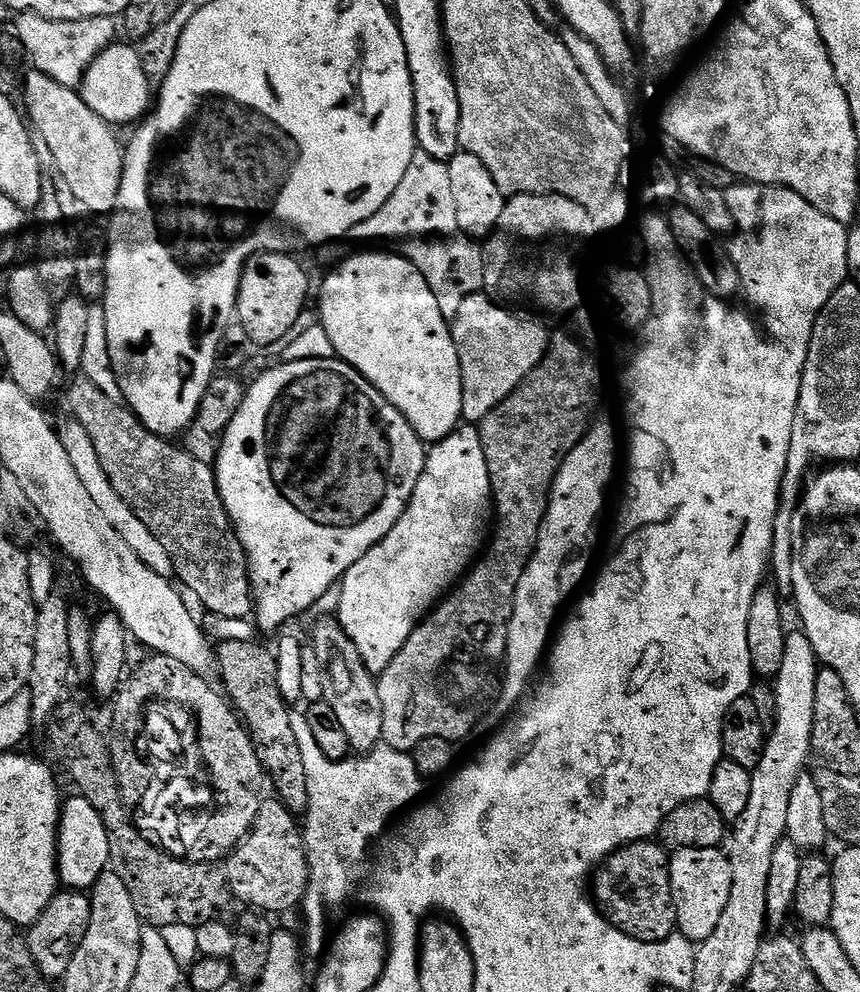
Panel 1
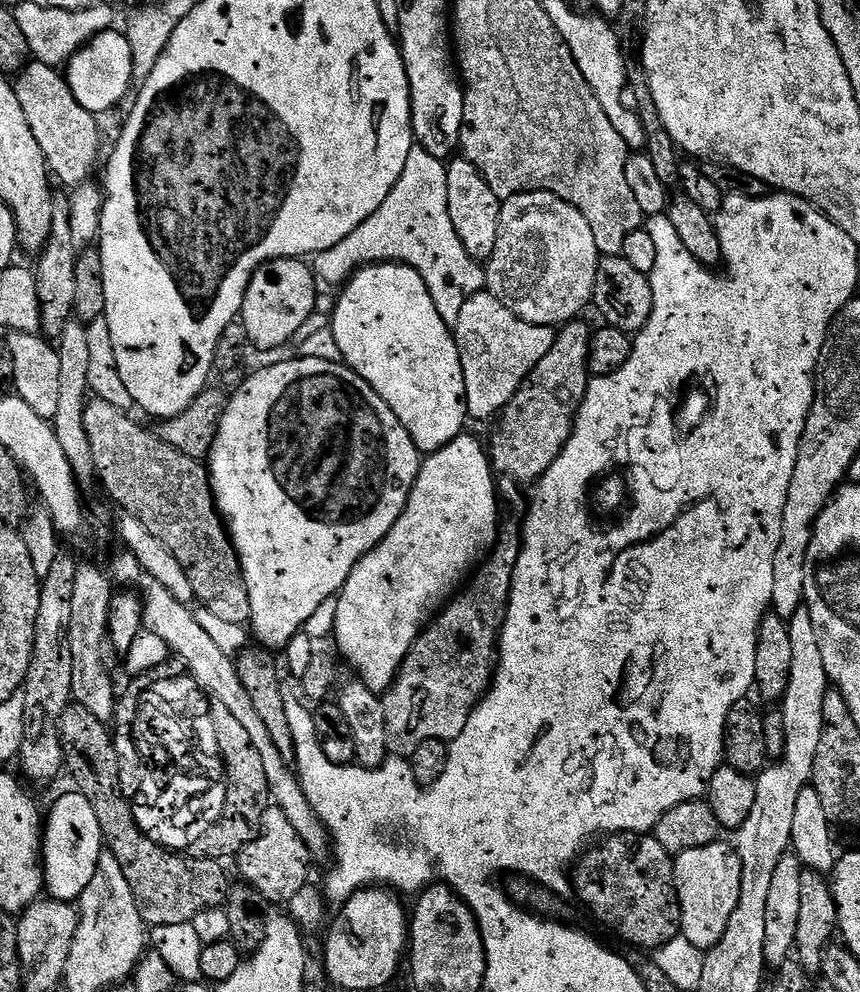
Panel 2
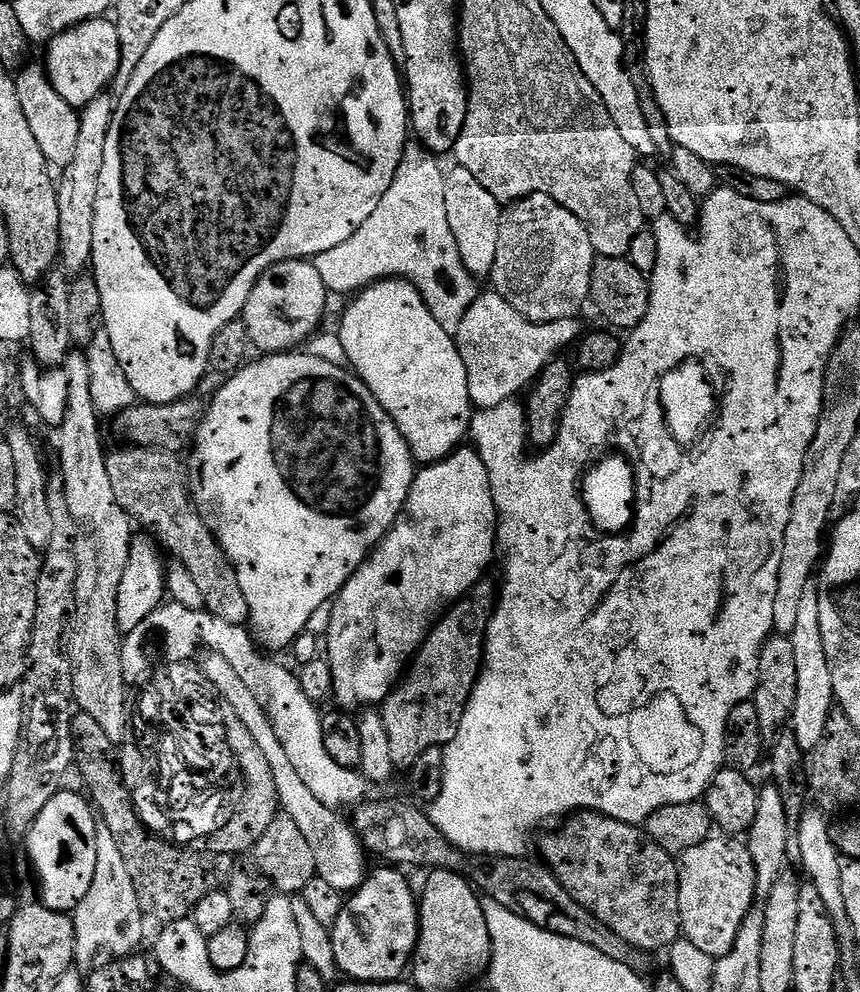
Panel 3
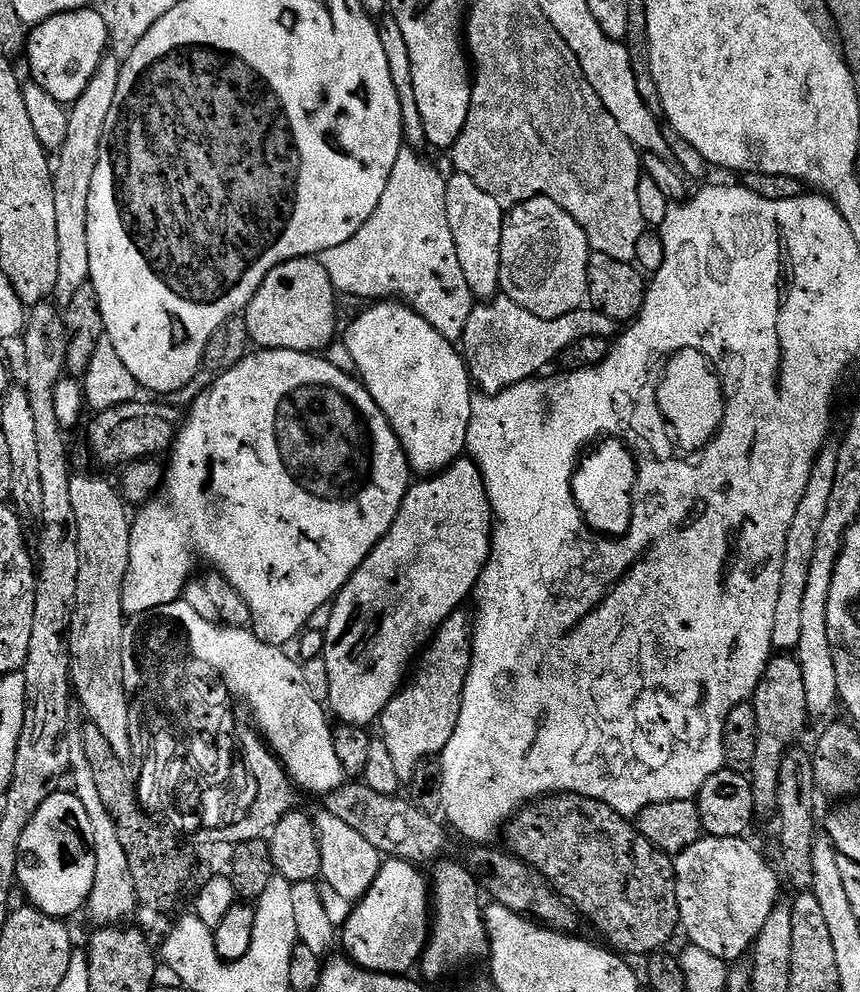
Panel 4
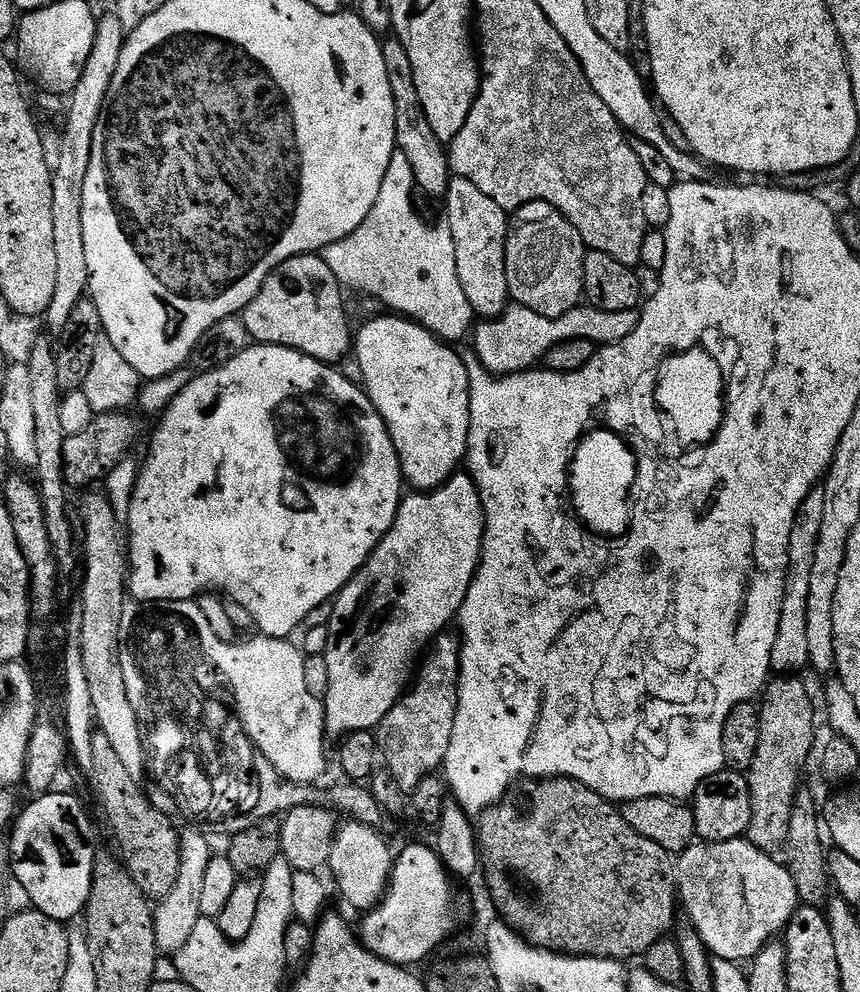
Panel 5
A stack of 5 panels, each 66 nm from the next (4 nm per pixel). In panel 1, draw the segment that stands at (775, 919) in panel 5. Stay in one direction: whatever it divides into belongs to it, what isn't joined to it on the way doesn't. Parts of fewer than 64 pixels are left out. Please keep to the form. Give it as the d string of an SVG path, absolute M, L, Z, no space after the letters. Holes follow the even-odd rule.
M677 848L671 853L668 869L679 935L693 942L710 938L722 919L726 902L730 902L730 886L734 886L729 853L720 848Z

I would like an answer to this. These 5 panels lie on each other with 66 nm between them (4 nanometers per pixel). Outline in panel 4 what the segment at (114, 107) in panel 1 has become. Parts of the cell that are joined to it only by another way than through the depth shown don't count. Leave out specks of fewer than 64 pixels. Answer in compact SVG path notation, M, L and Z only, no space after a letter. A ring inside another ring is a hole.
M91 7L58 14L35 25L27 33L26 59L32 71L31 83L42 86L42 90L46 90L46 94L59 104L71 106L75 100L82 98L90 78L94 78L109 51L108 21L103 11L96 11L95 7Z

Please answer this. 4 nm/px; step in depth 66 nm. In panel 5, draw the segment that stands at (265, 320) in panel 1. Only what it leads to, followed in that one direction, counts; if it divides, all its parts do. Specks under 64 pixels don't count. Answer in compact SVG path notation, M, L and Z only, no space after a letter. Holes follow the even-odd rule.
M323 255L295 256L282 262L272 271L256 297L244 307L242 315L246 322L246 330L250 330L255 343L298 350L324 364L336 366L354 348L354 328L348 325L348 316L344 313L344 296L346 297L345 289L340 287L338 278L334 278L334 270L326 266Z

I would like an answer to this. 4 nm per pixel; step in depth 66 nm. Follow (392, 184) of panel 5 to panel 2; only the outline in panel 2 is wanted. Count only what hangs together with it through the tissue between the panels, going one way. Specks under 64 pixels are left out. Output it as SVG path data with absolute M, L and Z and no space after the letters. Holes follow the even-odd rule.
M413 146L410 156L406 158L406 168L402 170L402 178L390 190L386 202L366 218L342 242L330 246L330 250L322 250L311 257L310 267L317 279L328 284L343 286L351 280L355 272L369 264L405 264L418 274L422 274L422 282L430 290L430 298L434 298L434 306L438 306L438 314L442 314L442 322L454 326L458 322L458 314L462 314L462 306L479 292L485 291L486 272L481 261L473 258L462 246L462 238L458 238L458 230L454 230L454 222L450 222L450 210L448 209L448 191L446 190L446 178L448 170L445 161L434 158L425 148Z

